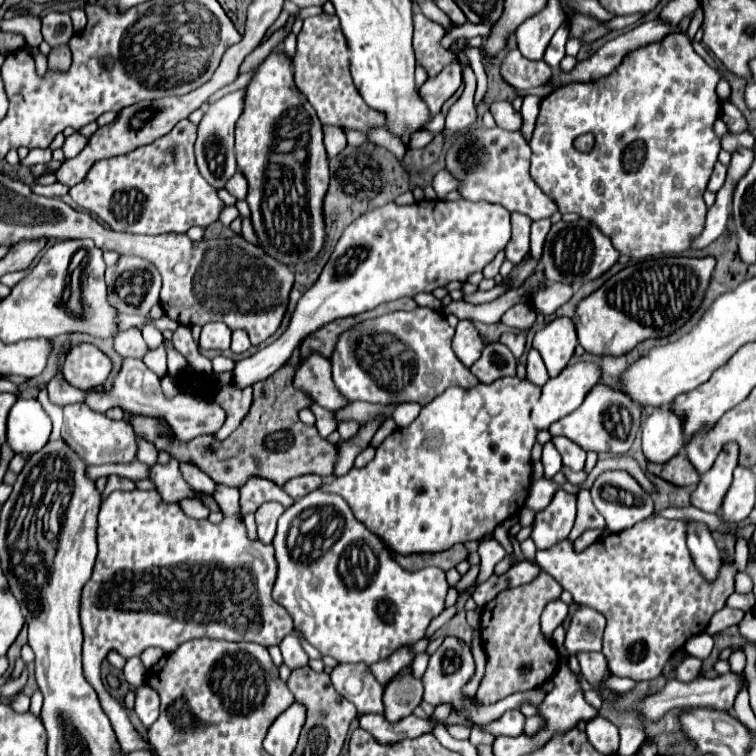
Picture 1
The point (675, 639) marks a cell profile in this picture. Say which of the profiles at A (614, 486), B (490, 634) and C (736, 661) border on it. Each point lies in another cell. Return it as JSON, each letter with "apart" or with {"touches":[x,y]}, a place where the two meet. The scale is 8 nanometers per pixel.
{"A":{"touches":[634,525]},"B":{"touches":[552,578]},"C":"apart"}

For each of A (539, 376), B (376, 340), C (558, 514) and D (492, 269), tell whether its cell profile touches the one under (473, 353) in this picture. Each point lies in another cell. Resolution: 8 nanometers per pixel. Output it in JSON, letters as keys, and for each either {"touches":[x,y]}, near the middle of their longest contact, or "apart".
{"A":"apart","B":{"touches":[455,353]},"C":"apart","D":"apart"}

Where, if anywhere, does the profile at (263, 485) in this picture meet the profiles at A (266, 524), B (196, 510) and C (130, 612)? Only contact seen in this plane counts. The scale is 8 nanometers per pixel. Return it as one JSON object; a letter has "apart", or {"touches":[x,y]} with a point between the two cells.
{"A":{"touches":[268,501]},"B":"apart","C":{"touches":[240,502]}}

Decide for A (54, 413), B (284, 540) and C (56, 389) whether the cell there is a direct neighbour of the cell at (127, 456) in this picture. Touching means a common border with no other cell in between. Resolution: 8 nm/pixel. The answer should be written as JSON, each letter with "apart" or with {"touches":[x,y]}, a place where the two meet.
{"A":{"touches":[63,422]},"B":"apart","C":{"touches":[72,403]}}

